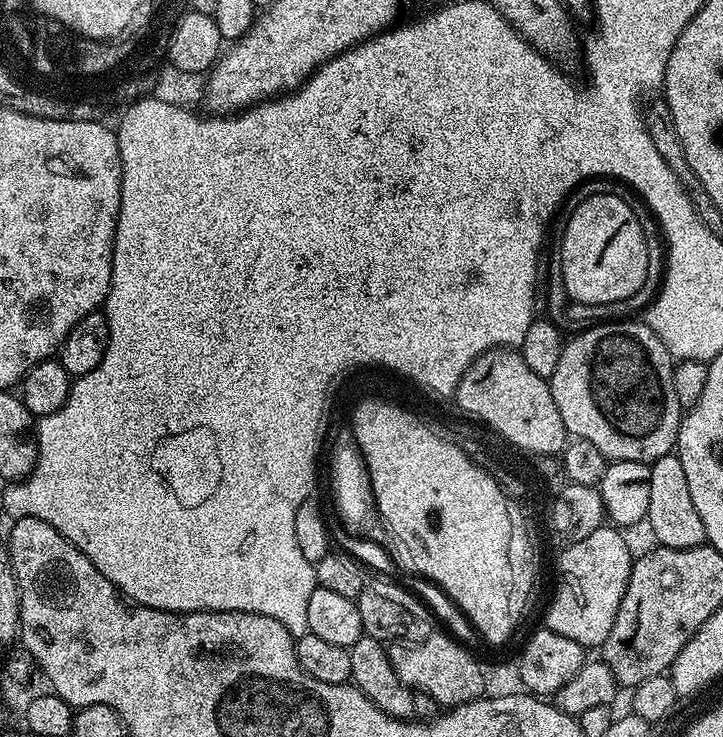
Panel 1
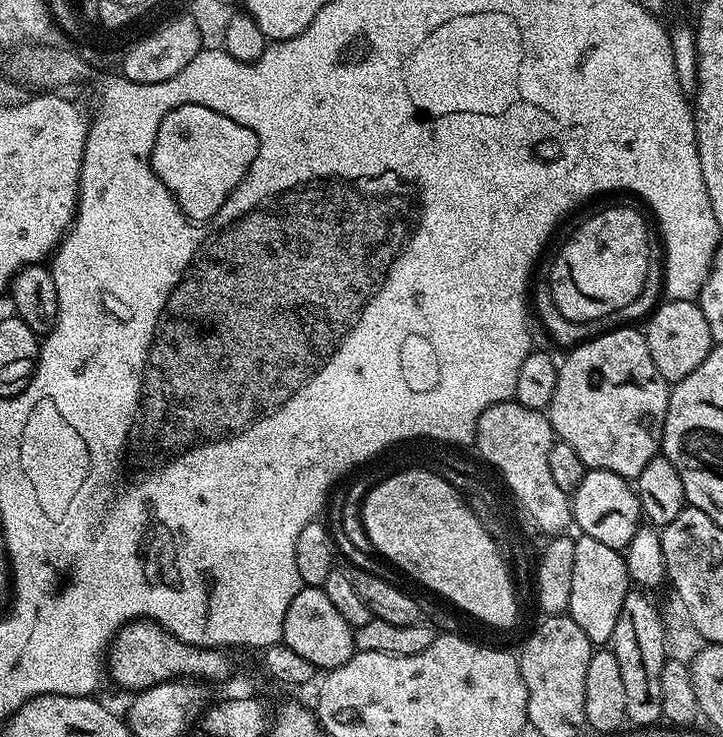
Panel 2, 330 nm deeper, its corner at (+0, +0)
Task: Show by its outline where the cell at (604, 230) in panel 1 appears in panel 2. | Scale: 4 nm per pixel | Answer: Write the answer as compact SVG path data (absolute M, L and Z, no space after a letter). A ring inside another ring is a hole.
M604 208L584 220L576 228L576 233L565 242L552 264L552 273L546 276L546 282L552 287L552 297L562 310L562 314L571 320L586 322L601 320L622 306L630 306L646 282L646 270L650 263L648 257L648 228L644 220L632 208Z

